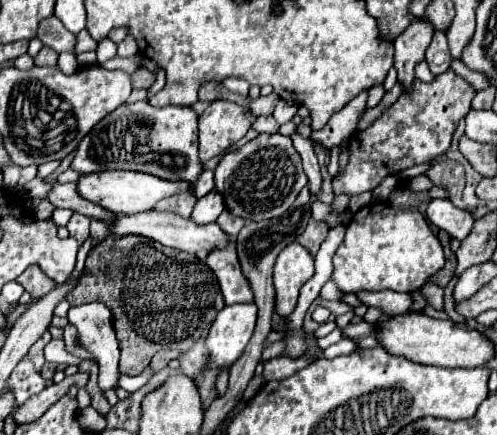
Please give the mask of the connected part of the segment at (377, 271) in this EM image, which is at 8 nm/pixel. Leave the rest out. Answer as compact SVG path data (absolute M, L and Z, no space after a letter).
M372 201L360 209L350 225L342 245L334 253L334 273L342 293L366 291L402 291L412 293L420 289L428 277L444 267L444 251L436 235L430 231L424 215L416 209L394 209L388 203Z

